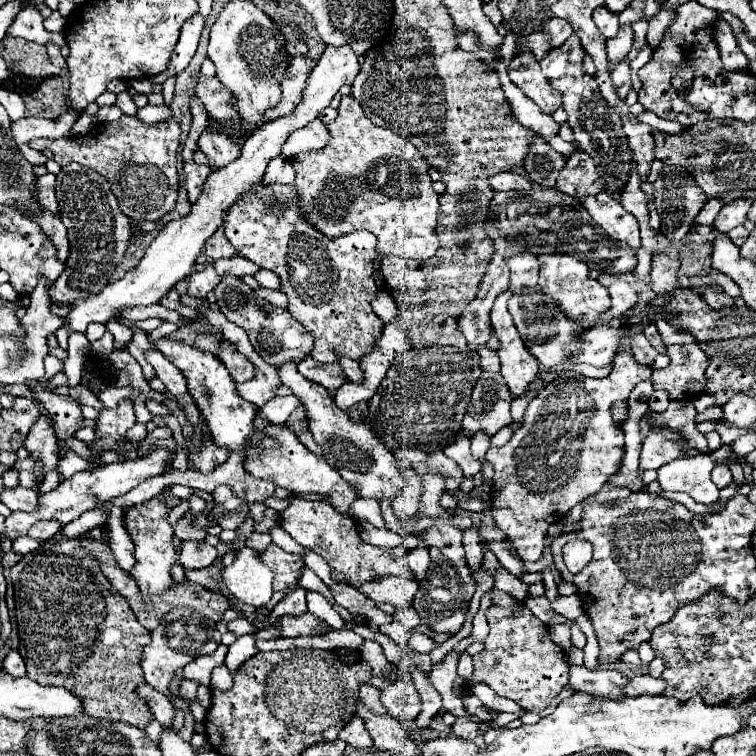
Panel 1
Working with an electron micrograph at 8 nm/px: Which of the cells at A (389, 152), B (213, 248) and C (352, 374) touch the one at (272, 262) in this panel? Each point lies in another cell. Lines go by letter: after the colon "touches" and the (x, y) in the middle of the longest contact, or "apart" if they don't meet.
A: touches (337, 235)
B: touches (229, 241)
C: touches (350, 358)

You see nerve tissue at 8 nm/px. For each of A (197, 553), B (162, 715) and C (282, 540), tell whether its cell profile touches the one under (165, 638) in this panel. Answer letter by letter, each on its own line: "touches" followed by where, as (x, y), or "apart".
A: apart
B: touches (158, 690)
C: apart

